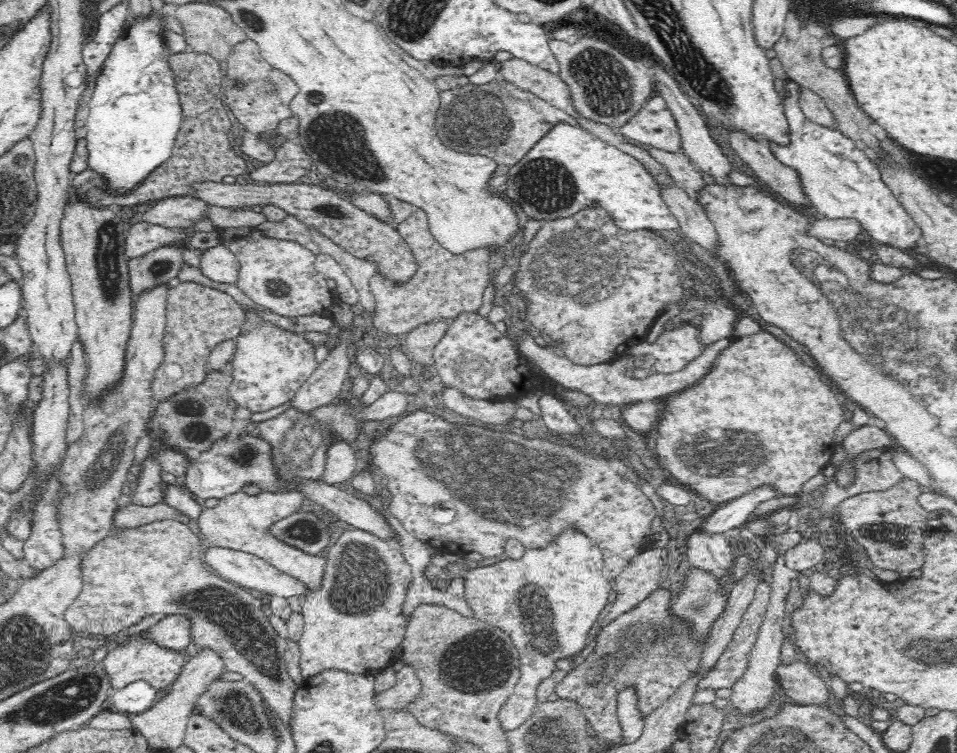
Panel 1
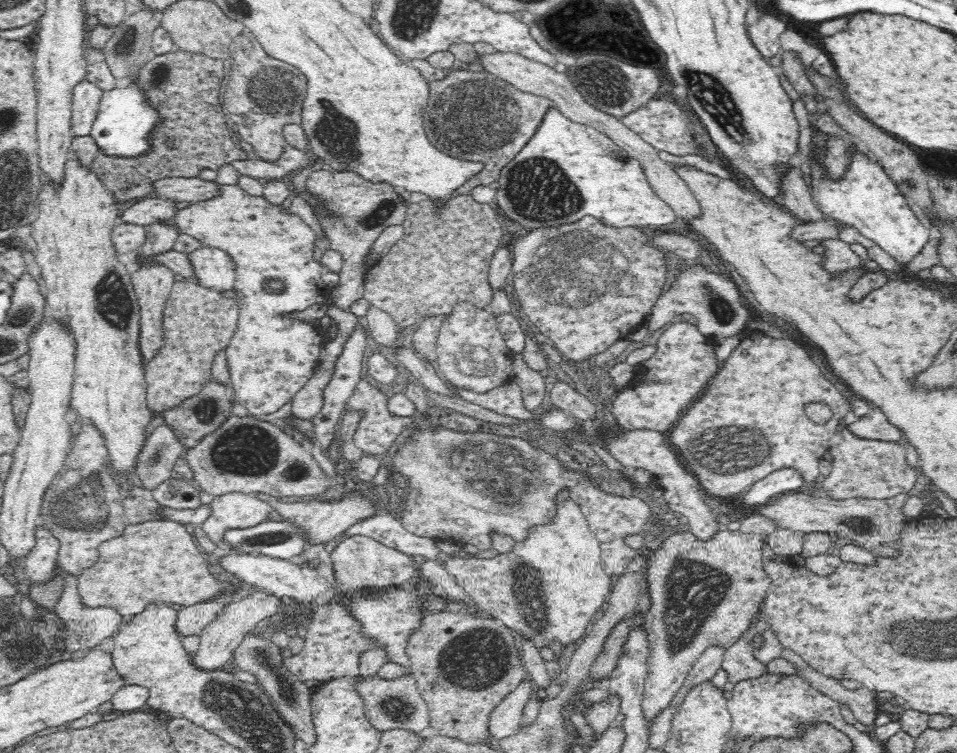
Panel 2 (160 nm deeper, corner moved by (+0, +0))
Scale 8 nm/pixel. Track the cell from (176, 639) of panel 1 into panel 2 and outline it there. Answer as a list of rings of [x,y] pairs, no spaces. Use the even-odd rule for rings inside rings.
[[[232,577],[225,578],[226,586],[222,590],[202,602],[196,602],[192,606],[185,606],[178,611],[176,628],[182,637],[190,634],[200,634],[200,631],[208,622],[214,620],[217,614],[232,601],[236,601],[244,593],[244,585],[235,581]]]

